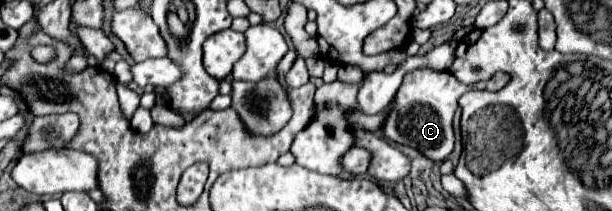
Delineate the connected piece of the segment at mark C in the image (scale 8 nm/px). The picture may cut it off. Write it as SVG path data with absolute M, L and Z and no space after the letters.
M415 70L405 76L397 96L395 110L389 112L389 118L383 126L383 136L395 144L405 144L419 150L433 162L445 162L455 146L453 136L453 116L459 108L457 100L469 90L497 90L503 86L503 76L495 76L489 82L461 84L451 72L435 70Z

